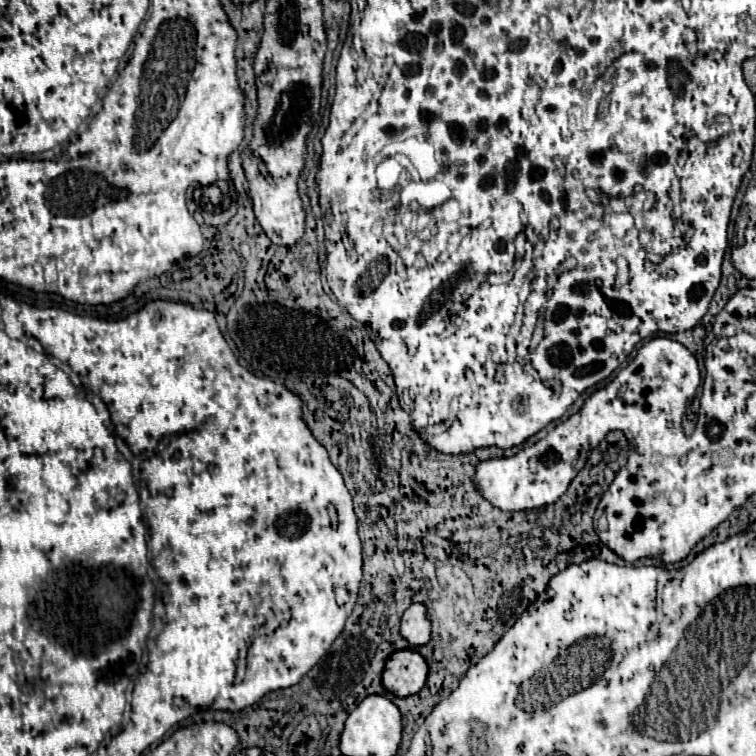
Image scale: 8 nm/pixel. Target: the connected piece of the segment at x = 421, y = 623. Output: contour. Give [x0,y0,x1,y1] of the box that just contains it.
[400,604,432,646]

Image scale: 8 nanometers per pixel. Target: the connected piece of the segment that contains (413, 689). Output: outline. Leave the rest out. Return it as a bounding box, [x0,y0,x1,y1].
[382,650,428,696]

